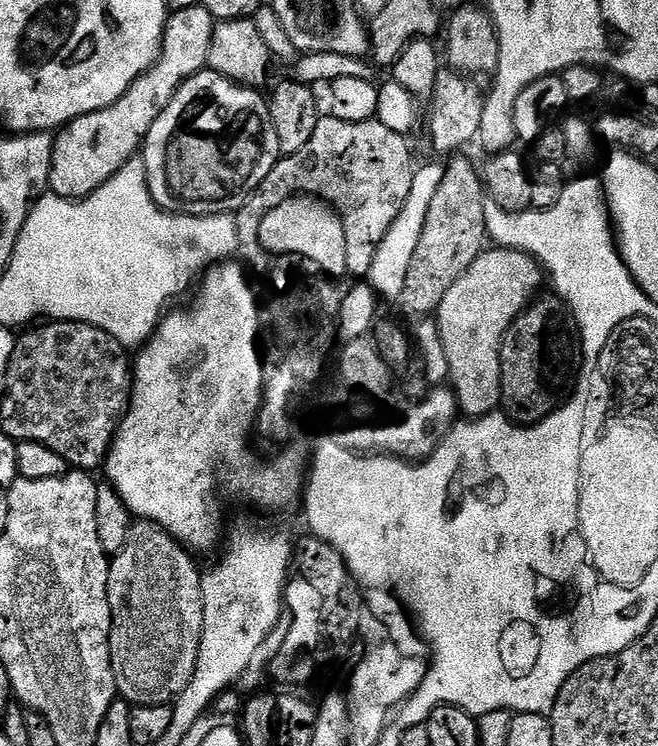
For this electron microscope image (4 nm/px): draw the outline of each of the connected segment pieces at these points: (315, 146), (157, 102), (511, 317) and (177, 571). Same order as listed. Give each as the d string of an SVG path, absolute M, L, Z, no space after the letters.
M330 114L325 115L318 122L310 142L306 142L306 146L302 146L298 154L281 156L270 170L270 174L266 174L258 190L244 201L243 208L239 209L236 216L238 238L245 245L259 245L263 218L266 217L274 198L302 196L310 202L321 204L321 207L334 210L335 217L343 227L345 260L347 260L346 267L340 272L340 278L334 277L338 280L335 295L340 298L349 295L353 285L367 277L382 238L386 238L390 226L394 226L394 220L398 218L398 214L402 214L406 198L410 198L410 186L414 186L414 163L412 164L412 148L408 143L410 143L409 137L394 134L394 130L382 126L382 122L378 119L373 118L366 122L342 122Z
M202 6L175 9L169 15L164 27L164 40L160 43L160 57L143 76L138 77L130 86L130 90L126 90L126 94L122 94L122 98L118 98L118 102L114 102L102 110L82 114L78 119L70 121L67 126L55 133L52 143L52 165L48 175L48 187L51 195L59 196L62 200L84 200L90 194L94 194L94 190L98 190L106 182L110 182L110 178L114 178L114 174L118 174L118 170L122 170L122 166L126 166L126 162L134 159L141 151L150 126L154 126L154 122L158 122L158 114L162 114L162 110L166 110L166 106L170 106L170 98L174 98L177 90L190 77L208 68L211 39L214 38L217 23L217 20L210 14L210 10L206 10Z
M499 246L489 247L474 263L470 270L450 286L446 298L442 298L442 306L434 313L436 324L442 334L442 346L446 349L448 363L448 380L460 404L461 413L468 418L488 416L501 407L502 394L502 342L510 330L510 326L518 317L524 315L526 309L537 299L540 287L546 284L546 273L539 262L530 254L519 252L513 248Z
M147 522L133 523L132 533L123 551L117 556L111 557L108 565L108 597L110 598L110 610L112 611L112 633L110 634L110 654L112 655L112 669L116 679L116 690L121 700L127 700L129 704L141 708L142 706L169 706L175 705L180 695L190 686L194 678L194 670L198 666L198 654L202 642L202 630L204 629L204 595L202 594L201 569L196 569L193 553L185 548L180 541L170 535L165 528L159 528L156 524Z

